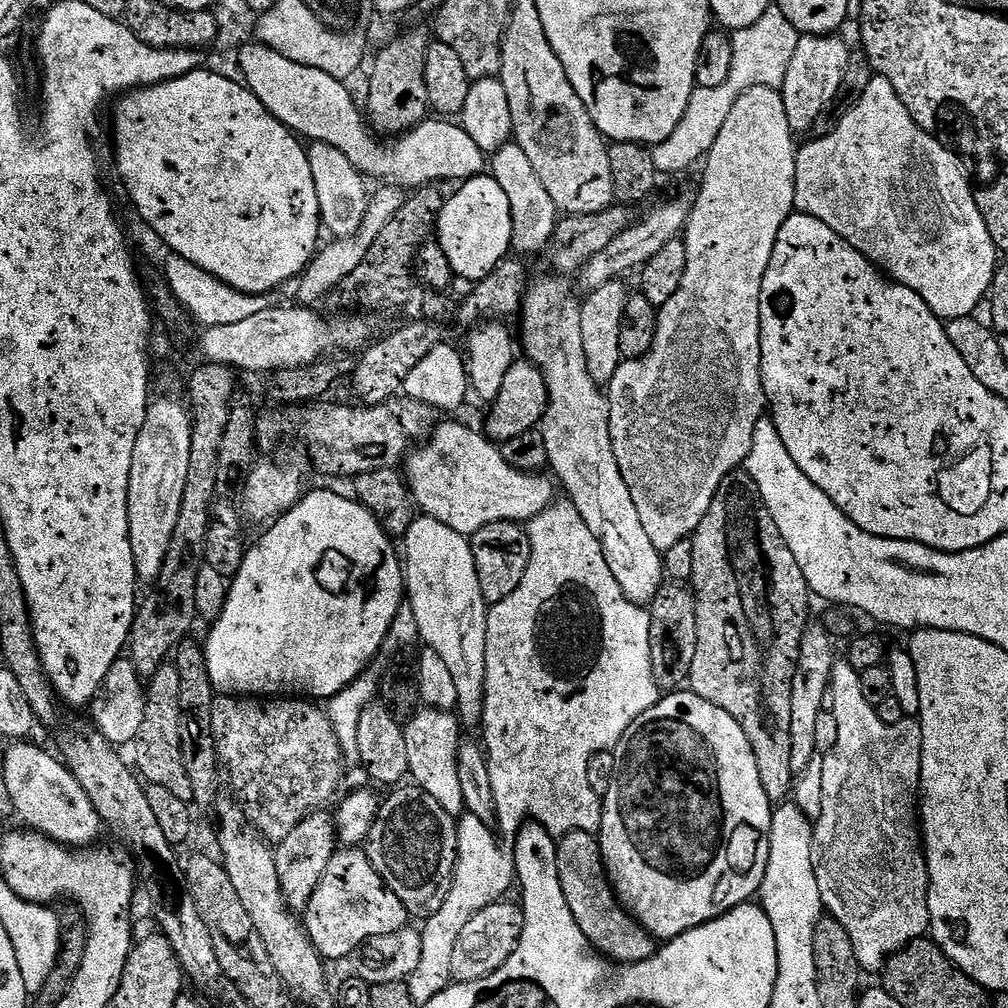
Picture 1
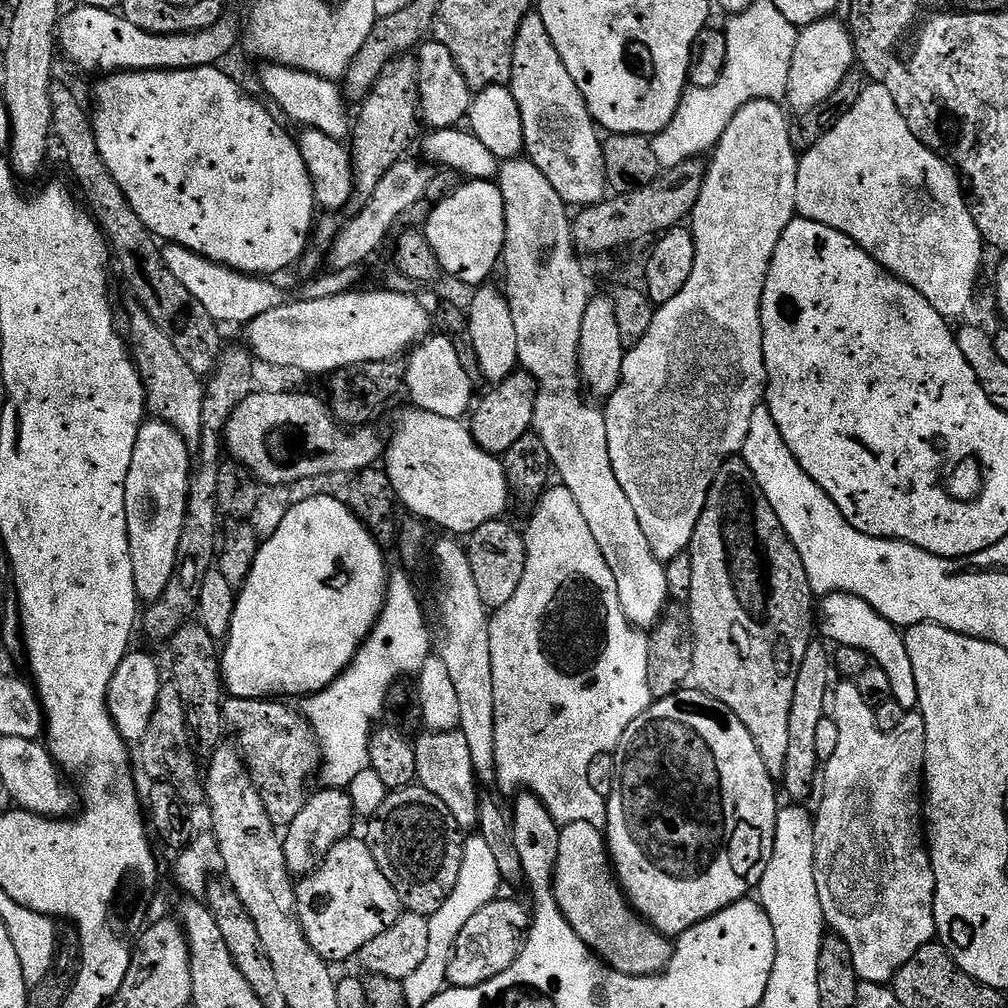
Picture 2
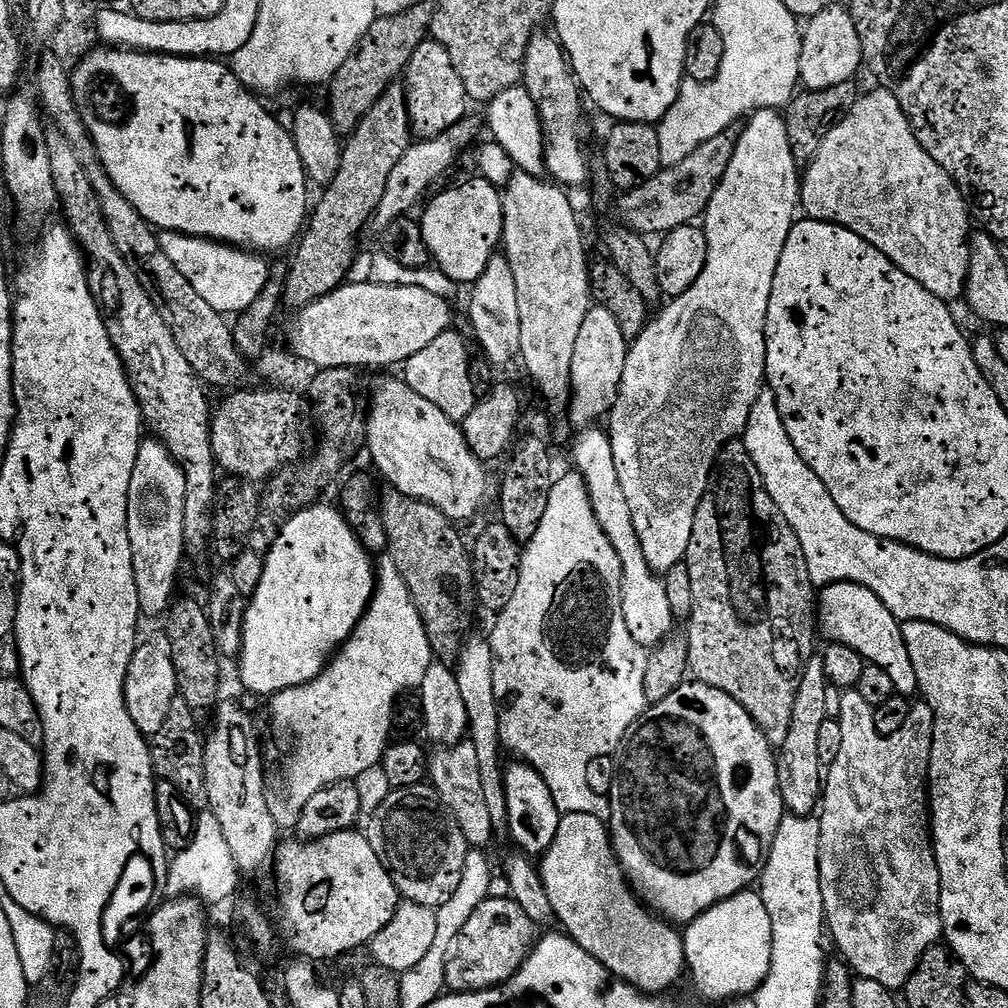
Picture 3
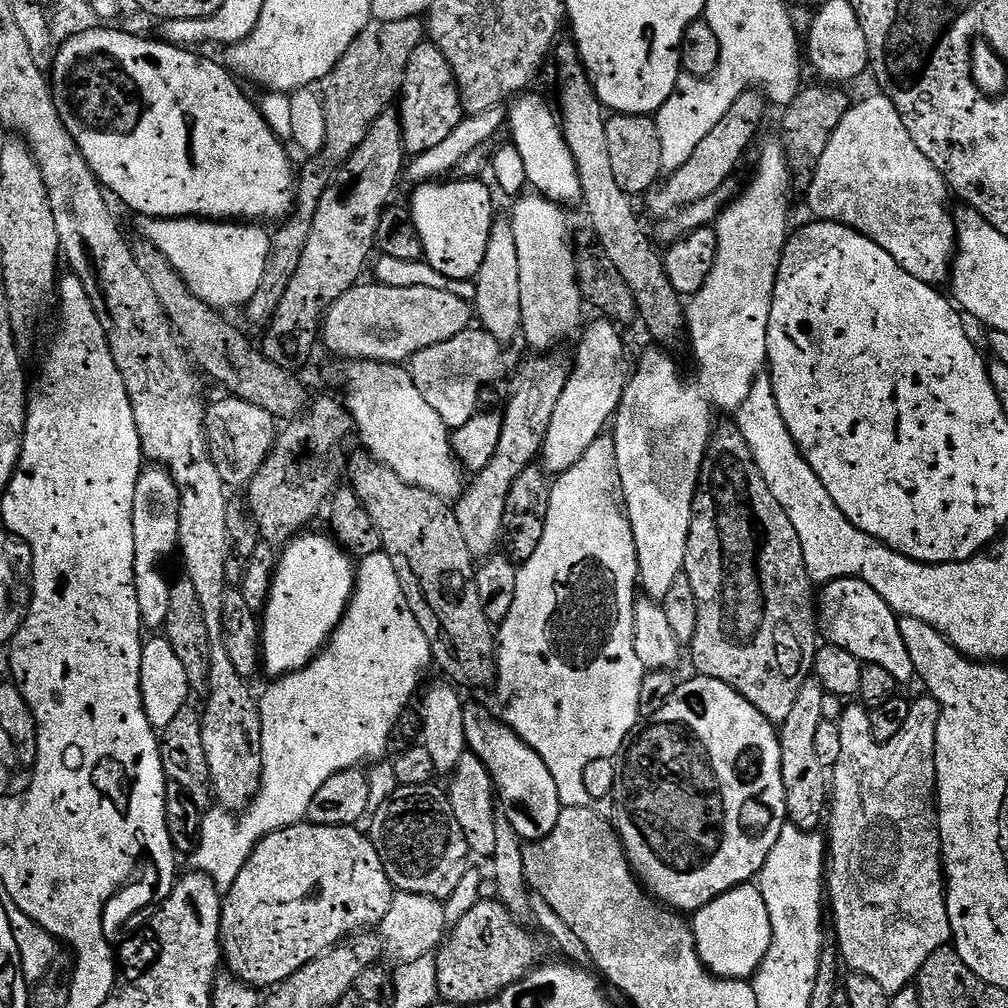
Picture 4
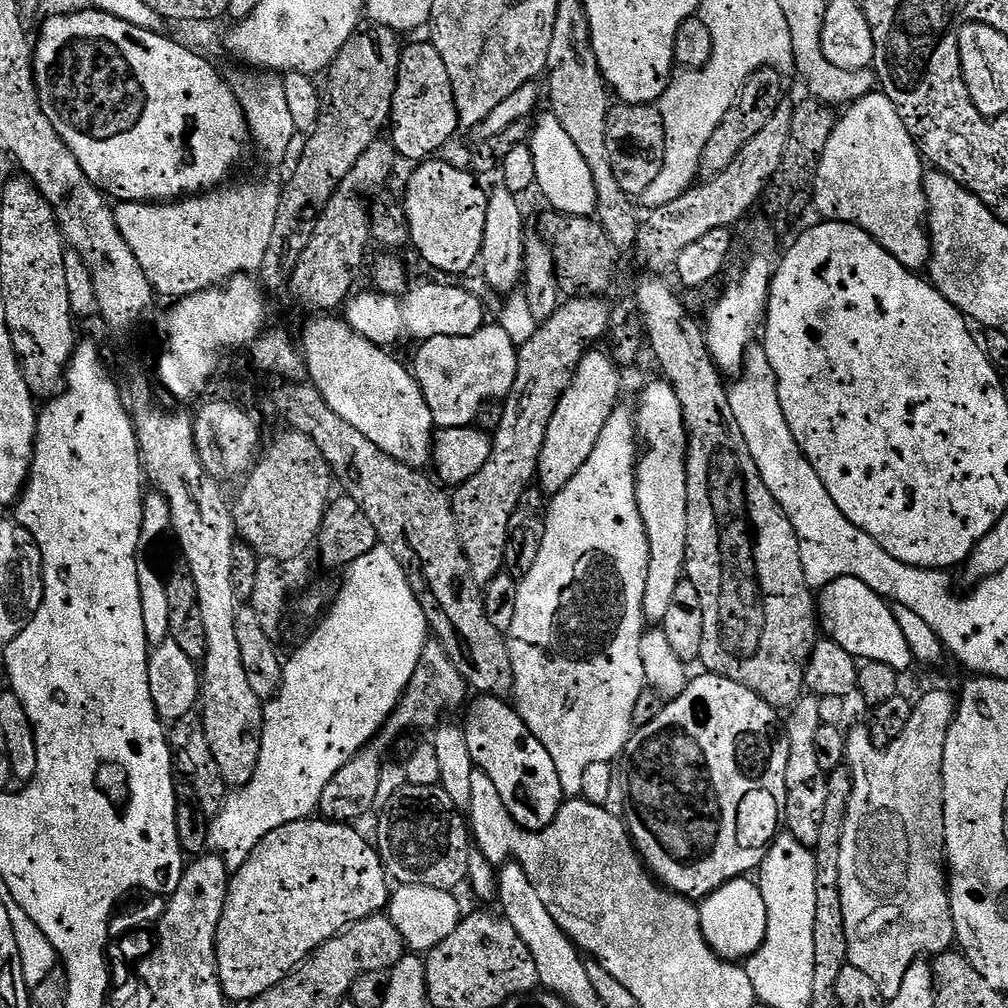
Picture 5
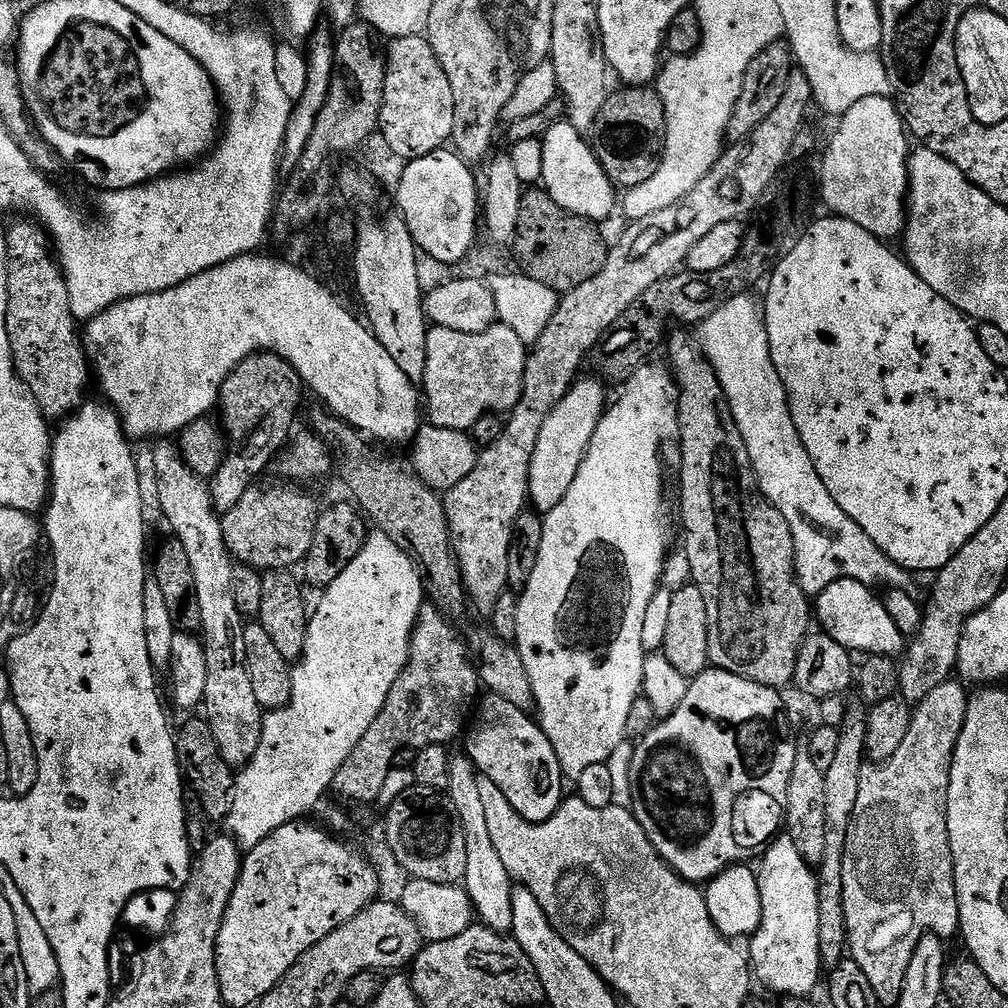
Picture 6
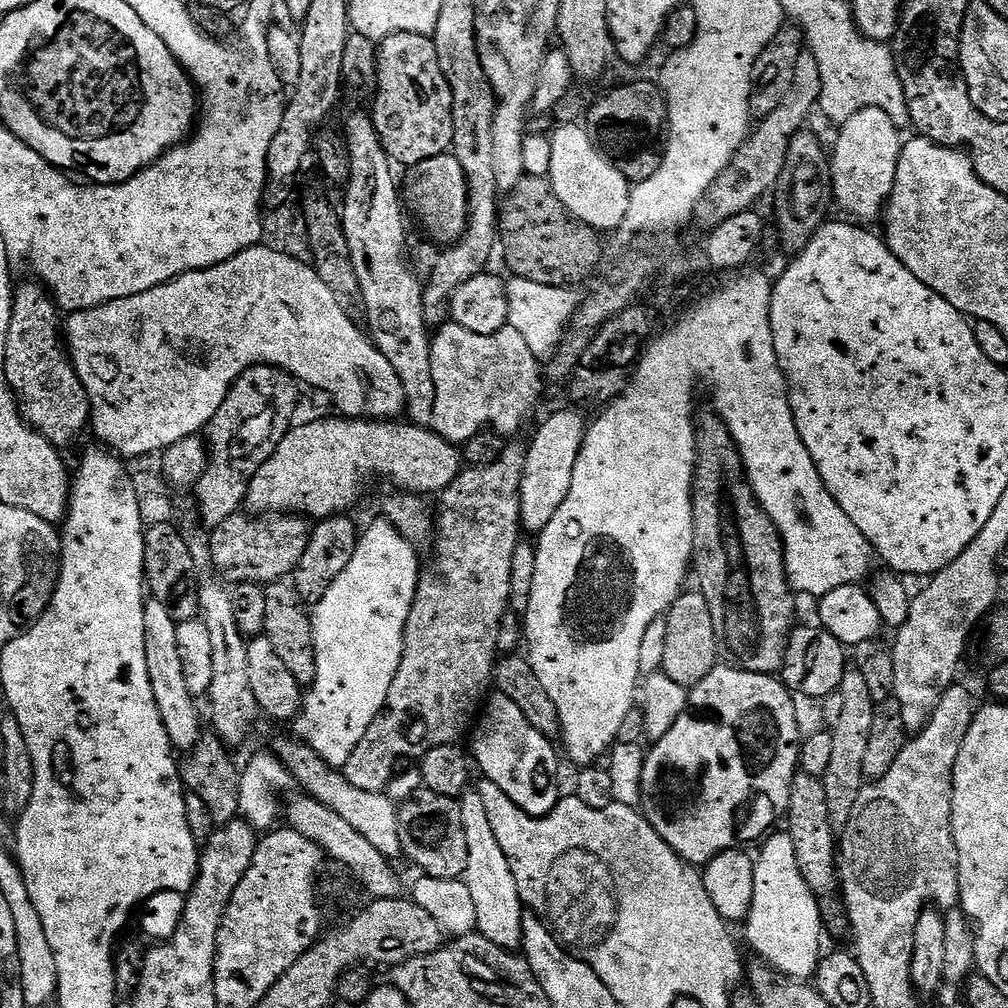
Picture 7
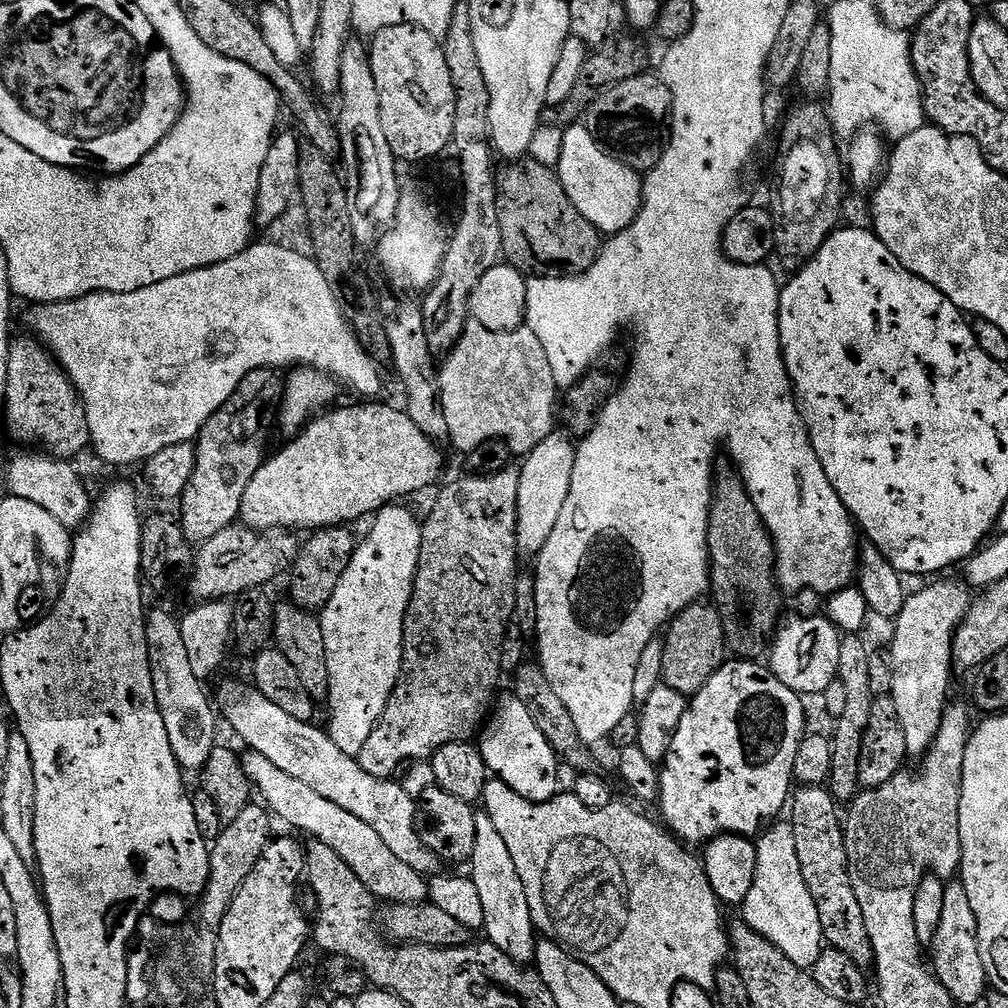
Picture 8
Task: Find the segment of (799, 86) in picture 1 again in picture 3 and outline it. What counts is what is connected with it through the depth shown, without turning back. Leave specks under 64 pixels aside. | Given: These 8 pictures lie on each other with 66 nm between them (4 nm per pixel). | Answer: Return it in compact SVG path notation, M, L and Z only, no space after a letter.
M834 2L803 25L800 37L800 84L807 91L817 92L855 81L856 71L863 64L862 42L847 7L839 8L839 3Z

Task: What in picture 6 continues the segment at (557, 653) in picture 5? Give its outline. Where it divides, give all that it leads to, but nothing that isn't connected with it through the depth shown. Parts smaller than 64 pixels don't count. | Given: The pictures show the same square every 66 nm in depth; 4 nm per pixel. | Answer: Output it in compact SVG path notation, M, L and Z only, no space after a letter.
M653 362L645 363L644 367L640 369L636 375L632 376L626 381L626 388L628 388L628 396L624 396L616 405L609 407L605 411L604 415L600 417L598 422L598 430L594 430L594 438L590 442L590 446L586 450L586 458L582 462L582 466L578 470L578 474L574 478L574 482L570 482L570 490L566 490L566 498L562 498L562 502L558 502L558 506L554 506L554 510L550 510L544 517L544 529L542 530L542 546L538 553L537 566L534 567L534 574L531 575L529 584L526 585L524 591L519 593L519 606L518 606L518 630L517 638L515 640L516 649L522 654L522 666L526 666L526 674L530 678L530 686L534 690L534 698L536 699L535 711L540 712L538 715L538 723L541 730L544 732L546 738L550 742L550 746L554 746L554 754L558 758L560 763L560 771L564 773L565 777L576 778L585 769L589 769L590 766L597 765L598 763L607 764L612 760L612 751L619 746L620 743L625 743L626 737L625 732L627 730L627 719L630 715L630 708L632 707L634 700L638 699L642 694L644 686L644 661L646 659L646 653L642 646L642 621L646 619L646 609L650 606L650 600L654 598L656 589L661 587L662 581L660 580L664 576L664 559L668 556L668 540L664 537L664 484L660 479L664 476L664 468L660 465L660 443L667 438L668 435L675 433L678 428L678 421L676 419L676 405L678 403L678 389L673 376L673 373L669 371L663 363L652 364Z

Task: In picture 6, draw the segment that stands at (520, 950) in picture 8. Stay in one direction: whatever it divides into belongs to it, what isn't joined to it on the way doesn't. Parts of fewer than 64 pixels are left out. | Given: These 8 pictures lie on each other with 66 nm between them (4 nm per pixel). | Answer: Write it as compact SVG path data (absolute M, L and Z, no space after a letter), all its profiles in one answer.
M466 754L453 755L450 762L450 782L446 789L448 800L454 806L458 818L462 822L462 830L466 834L466 874L462 887L467 892L475 915L484 927L502 932L511 933L513 921L513 907L511 892L514 885L512 875L506 870L494 842L490 839L490 829L486 823L482 797L478 791L478 773L476 765Z

